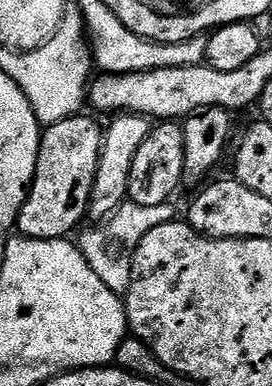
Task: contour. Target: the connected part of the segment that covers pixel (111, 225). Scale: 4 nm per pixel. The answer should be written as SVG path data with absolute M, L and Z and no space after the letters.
M127 200L113 212L106 221L99 223L94 228L88 229L78 245L85 256L85 260L113 293L124 296L131 285L132 258L135 257L136 248L144 240L145 234L156 226L167 224L168 221L177 219L176 204L172 202L161 203L160 206L140 206Z

